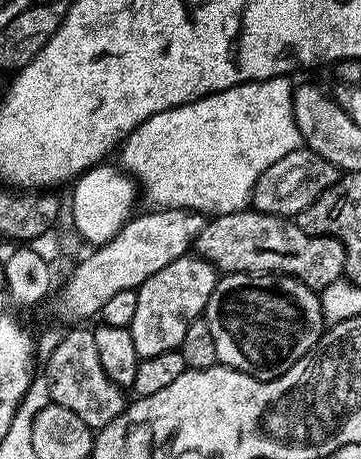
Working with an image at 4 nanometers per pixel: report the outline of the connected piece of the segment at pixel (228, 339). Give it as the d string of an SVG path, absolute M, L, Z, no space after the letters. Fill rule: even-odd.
M228 273L220 276L205 310L205 320L209 323L209 331L213 331L213 344L217 346L218 364L241 371L258 381L280 377L323 336L325 322L319 299L316 290L285 273Z

